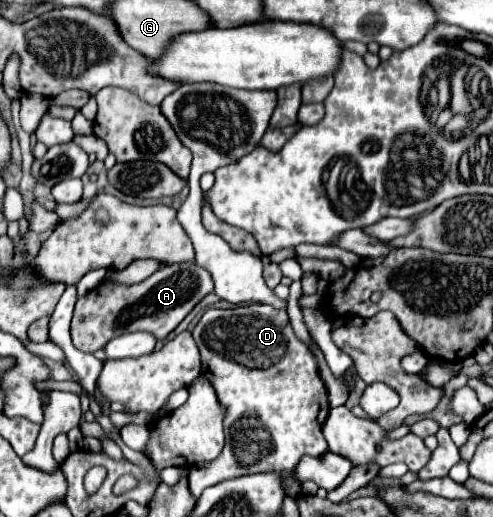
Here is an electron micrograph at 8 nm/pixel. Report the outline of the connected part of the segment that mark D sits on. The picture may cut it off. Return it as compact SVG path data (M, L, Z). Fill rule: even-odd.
M247 304L231 310L207 310L193 330L193 338L201 350L203 376L213 384L219 404L225 408L223 428L227 436L225 446L217 460L203 462L189 468L191 496L199 498L201 492L221 480L255 474L255 472L293 472L301 456L321 456L327 452L327 440L321 432L329 416L327 390L319 378L317 364L309 348L295 336L287 312L271 308L269 304Z

